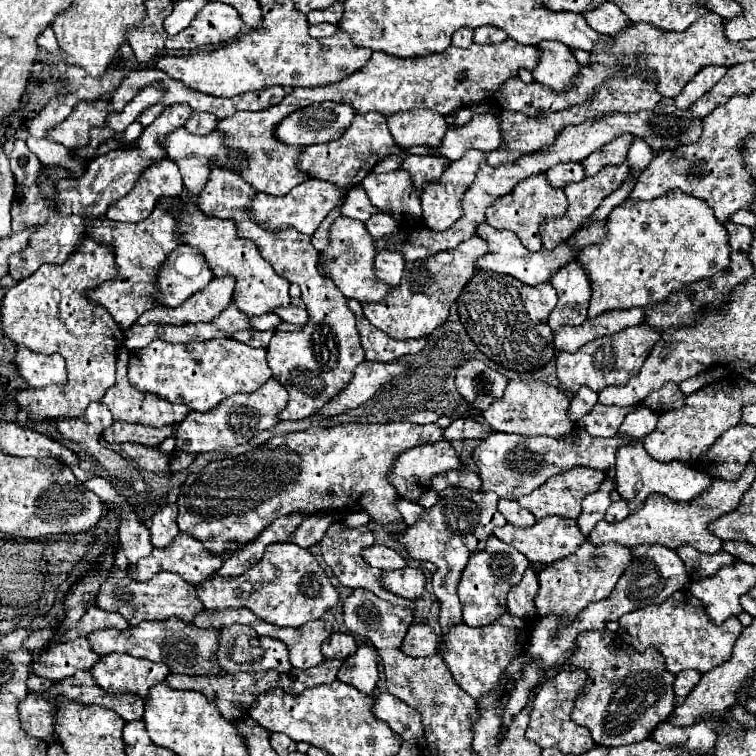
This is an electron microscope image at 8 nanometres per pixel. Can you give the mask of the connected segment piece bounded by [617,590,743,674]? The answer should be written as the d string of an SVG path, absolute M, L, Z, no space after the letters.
M679 590L661 604L633 610L631 614L621 616L617 632L637 652L645 652L651 646L659 650L671 674L679 674L681 670L697 670L705 674L711 668L727 662L731 648L741 634L741 628L743 626L735 616L717 626L711 618L707 618L703 604L691 592Z

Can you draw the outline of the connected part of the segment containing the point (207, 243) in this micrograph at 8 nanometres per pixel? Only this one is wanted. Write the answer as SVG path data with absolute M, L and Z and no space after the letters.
M181 198L181 200L185 202L183 216L179 212L179 232L183 234L183 242L203 252L203 256L207 258L207 264L215 272L215 276L229 274L237 280L235 292L233 292L233 302L241 312L245 312L249 316L259 316L259 314L267 314L267 312L273 312L275 308L291 304L289 282L275 274L271 264L261 258L257 246L251 240L243 240L237 236L235 224L231 220L219 220L219 218L205 216L195 206L193 198Z

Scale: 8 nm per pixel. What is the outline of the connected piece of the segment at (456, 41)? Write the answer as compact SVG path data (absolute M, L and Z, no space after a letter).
M459 28L459 30L453 34L451 44L457 46L457 48L469 48L469 46L473 44L473 30L471 30L471 28Z

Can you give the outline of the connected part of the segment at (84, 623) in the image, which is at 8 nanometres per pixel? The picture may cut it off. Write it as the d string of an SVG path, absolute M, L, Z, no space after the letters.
M91 606L85 616L77 622L75 628L67 630L61 640L75 640L75 638L87 638L91 632L97 632L97 630L105 630L105 628L117 628L117 630L127 630L131 628L127 624L127 620L123 620L123 616L119 616L117 612L107 612L107 610L101 610L97 606Z

